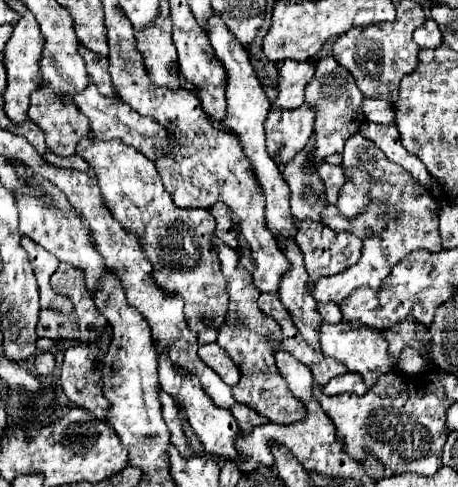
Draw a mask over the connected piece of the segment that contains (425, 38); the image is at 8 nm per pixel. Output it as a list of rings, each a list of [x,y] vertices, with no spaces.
[[[427,18],[427,22],[413,34],[413,40],[421,48],[437,48],[441,44],[441,32],[439,32],[439,26],[435,24],[435,20]]]

